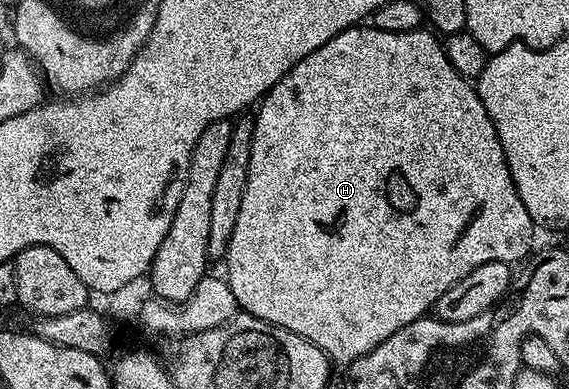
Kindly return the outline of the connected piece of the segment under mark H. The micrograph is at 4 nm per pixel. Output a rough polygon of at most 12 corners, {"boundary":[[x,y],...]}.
{"boundary":[[442,39],[261,99],[238,307],[334,363],[534,221]]}

